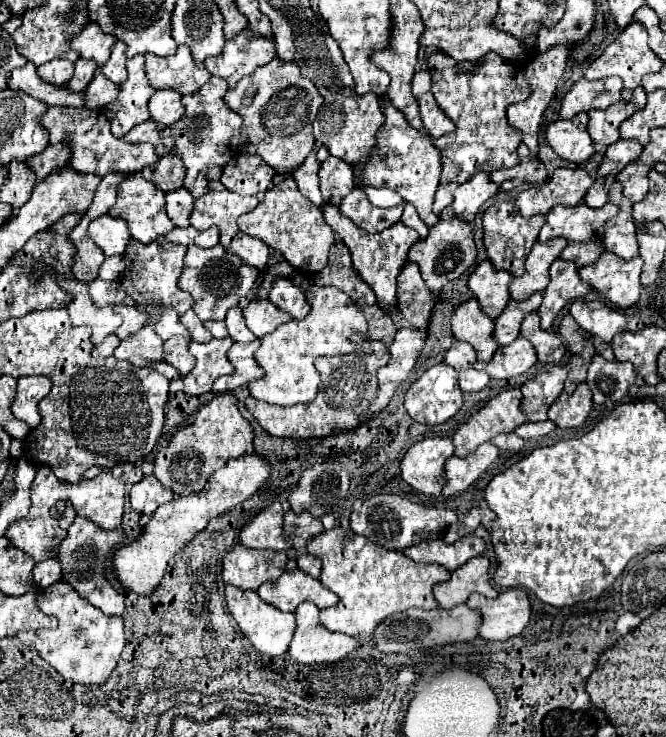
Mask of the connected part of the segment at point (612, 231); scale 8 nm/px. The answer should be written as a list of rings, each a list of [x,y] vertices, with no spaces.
[[[614,182],[610,188],[610,202],[620,206],[618,216],[610,218],[606,222],[606,232],[604,232],[604,244],[606,250],[614,252],[616,256],[624,260],[632,260],[638,256],[638,240],[636,240],[636,224],[632,218],[632,202],[626,200],[622,194],[622,184]]]

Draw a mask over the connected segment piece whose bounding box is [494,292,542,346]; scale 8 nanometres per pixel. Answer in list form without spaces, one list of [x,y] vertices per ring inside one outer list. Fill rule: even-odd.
[[[542,292],[532,294],[524,302],[514,302],[512,300],[508,304],[508,308],[502,312],[502,316],[498,316],[498,320],[496,320],[496,330],[494,330],[496,340],[502,346],[514,342],[520,336],[520,324],[524,320],[524,316],[530,314],[530,312],[536,312],[540,308],[540,304],[542,304]]]

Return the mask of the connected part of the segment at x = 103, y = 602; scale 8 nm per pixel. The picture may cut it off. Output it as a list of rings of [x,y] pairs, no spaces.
[[[76,516],[72,526],[68,528],[68,536],[64,538],[58,550],[58,560],[62,564],[62,580],[74,584],[74,590],[84,600],[88,600],[92,606],[100,608],[108,616],[122,616],[124,612],[124,596],[120,596],[104,576],[104,566],[108,564],[112,552],[122,544],[122,540],[124,540],[122,528],[104,530],[94,522],[90,522],[88,518]]]

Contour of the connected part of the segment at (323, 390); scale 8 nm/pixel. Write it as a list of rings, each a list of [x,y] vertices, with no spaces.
[[[374,342],[372,354],[340,354],[334,358],[316,358],[316,370],[322,376],[322,384],[318,390],[318,396],[314,402],[310,402],[308,414],[300,416],[300,412],[286,412],[284,408],[278,408],[274,404],[258,402],[254,398],[246,398],[246,410],[256,418],[256,422],[270,434],[278,438],[318,438],[318,436],[330,436],[334,428],[352,430],[358,426],[358,416],[366,412],[368,402],[374,400],[374,392],[378,386],[376,370],[390,360],[390,352],[382,342]]]

